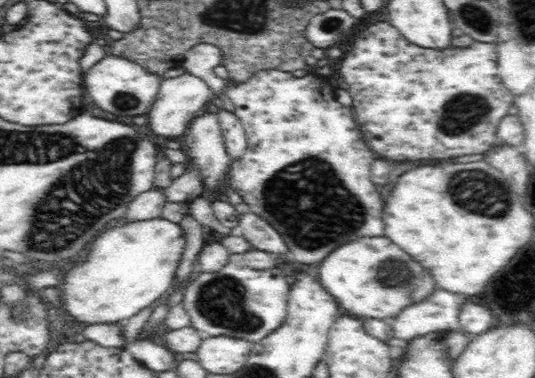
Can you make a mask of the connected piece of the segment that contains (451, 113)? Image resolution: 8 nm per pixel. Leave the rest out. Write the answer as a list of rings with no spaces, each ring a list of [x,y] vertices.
[[[377,23],[367,27],[363,33],[359,33],[353,41],[353,47],[347,51],[347,55],[341,61],[339,73],[343,77],[343,81],[349,87],[349,93],[353,97],[353,113],[357,119],[357,125],[363,133],[363,139],[367,141],[367,145],[377,151],[381,157],[385,159],[393,159],[393,161],[415,161],[415,159],[445,159],[445,157],[457,157],[461,159],[463,156],[472,156],[475,154],[485,154],[486,151],[500,143],[497,137],[497,129],[501,119],[514,113],[515,96],[504,86],[501,75],[498,73],[498,44],[483,43],[480,41],[473,41],[468,47],[449,47],[441,53],[437,53],[437,49],[417,49],[417,45],[409,45],[409,41],[405,37],[401,37],[401,32],[397,33],[397,29],[389,23]]]

